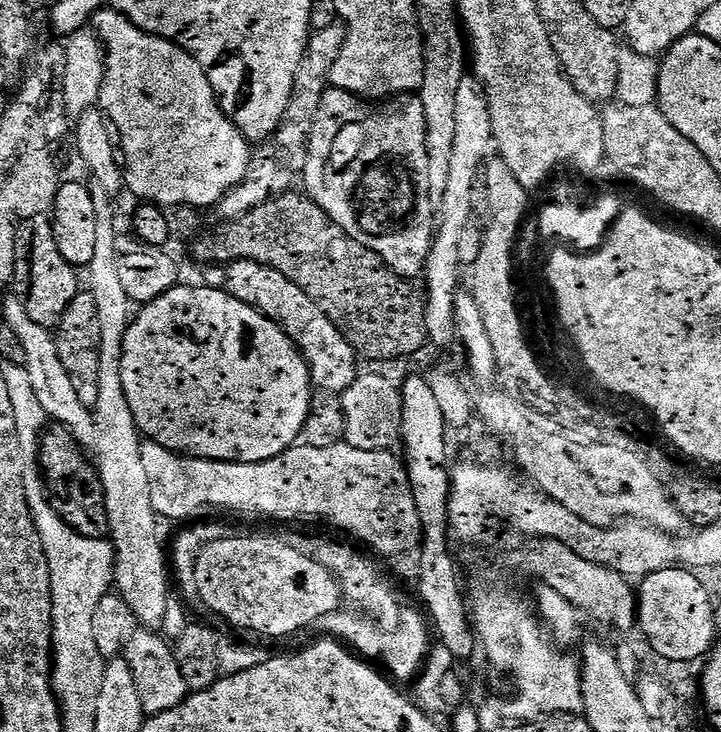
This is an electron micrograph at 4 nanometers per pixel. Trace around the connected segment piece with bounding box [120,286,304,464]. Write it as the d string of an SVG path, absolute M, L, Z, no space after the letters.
M177 286L171 288L166 294L162 294L158 299L143 305L135 313L134 319L126 330L126 338L120 357L122 388L126 390L126 402L130 402L130 410L136 419L137 428L151 443L160 444L172 452L191 456L198 460L231 460L237 464L257 464L263 460L274 458L286 451L287 448L293 447L297 440L292 436L292 432L299 432L296 424L304 423L300 420L300 412L296 412L296 420L288 420L288 424L284 424L284 428L272 428L272 424L268 424L268 420L252 420L252 416L256 416L256 412L248 412L248 408L240 408L240 404L232 404L232 396L224 396L224 376L220 376L220 360L224 360L224 356L228 356L228 352L220 352L220 348L224 348L224 344L220 344L220 340L216 340L216 324L220 324L220 316L224 316L224 291L225 289L220 286L217 288Z

